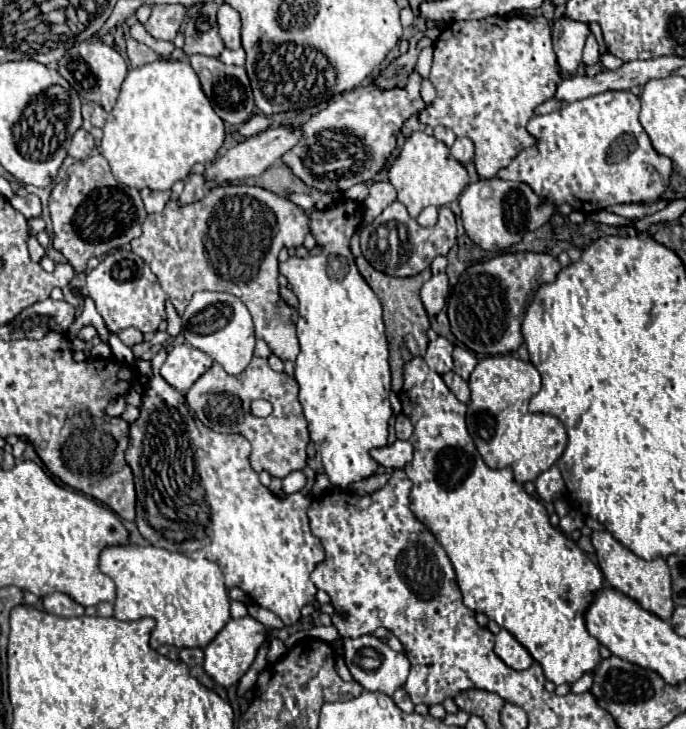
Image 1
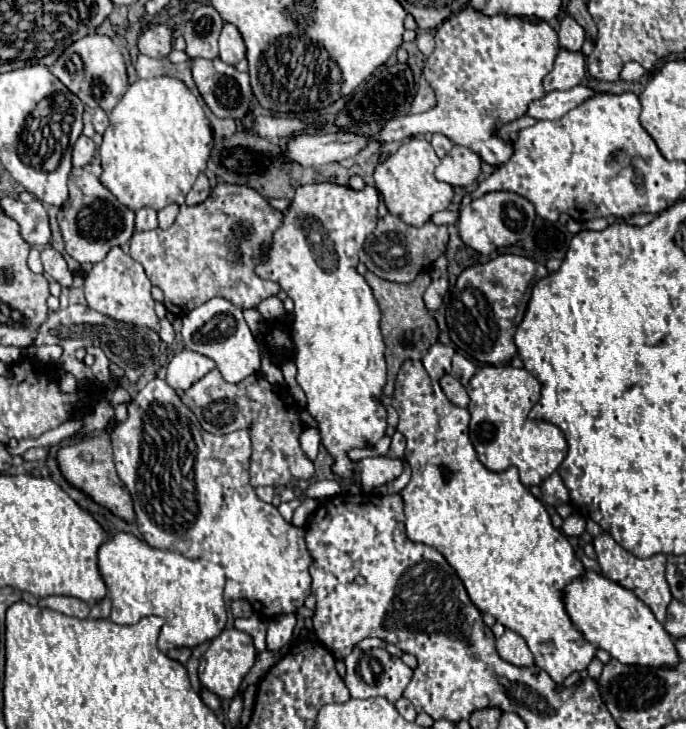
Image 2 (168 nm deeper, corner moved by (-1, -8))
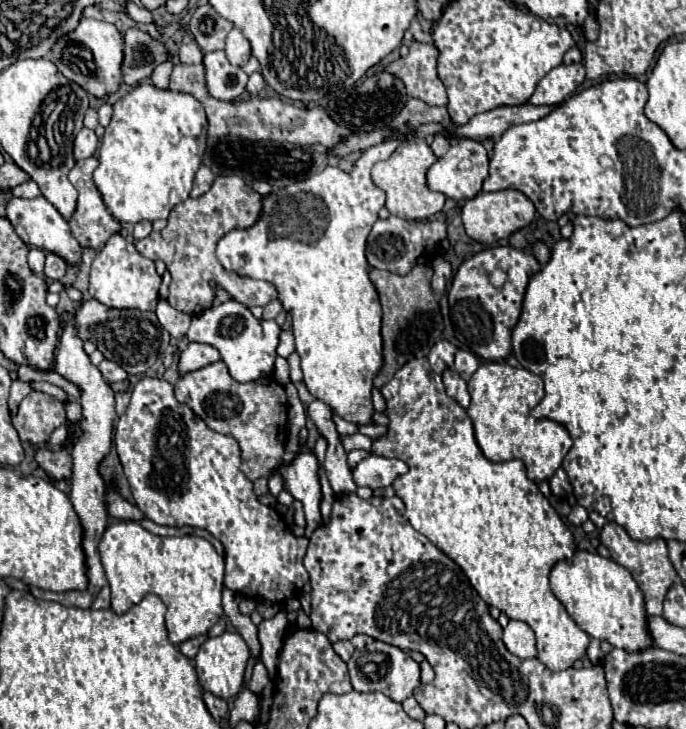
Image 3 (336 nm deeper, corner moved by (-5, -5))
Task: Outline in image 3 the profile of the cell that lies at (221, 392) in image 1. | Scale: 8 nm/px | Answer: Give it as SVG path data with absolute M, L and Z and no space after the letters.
M224 361L210 363L202 369L180 375L174 383L174 397L188 405L212 431L230 435L238 441L242 451L242 473L256 481L258 477L270 477L282 463L286 445L286 393L272 377L264 377L252 383L236 383Z

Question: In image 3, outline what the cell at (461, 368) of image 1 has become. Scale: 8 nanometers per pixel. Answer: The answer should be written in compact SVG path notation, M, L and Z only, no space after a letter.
M462 349L456 353L456 365L454 367L456 367L456 371L460 373L460 377L464 381L468 381L472 377L472 373L478 369L478 365L480 365L480 361L474 353L462 351Z

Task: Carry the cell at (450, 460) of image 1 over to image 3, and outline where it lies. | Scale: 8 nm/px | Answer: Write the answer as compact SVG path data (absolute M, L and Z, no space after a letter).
M426 357L408 361L396 375L380 389L386 399L386 417L390 419L386 435L372 439L374 455L398 457L408 465L408 473L400 475L392 487L406 505L406 517L410 525L426 535L442 553L446 553L470 579L478 595L492 607L506 613L510 619L528 623L536 633L538 659L550 671L564 671L574 665L576 659L586 655L590 637L574 623L564 605L554 597L548 585L550 569L556 561L572 559L576 545L570 529L560 515L552 509L548 499L540 493L534 481L526 477L526 467L518 459L492 463L488 461L478 443L474 441L472 421L454 399L444 391L442 377L430 369Z

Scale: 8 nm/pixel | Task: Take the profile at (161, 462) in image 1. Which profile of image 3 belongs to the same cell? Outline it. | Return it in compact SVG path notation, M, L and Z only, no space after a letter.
M142 377L134 385L130 405L116 425L116 451L128 477L134 503L150 521L168 527L192 525L208 529L224 545L228 589L256 601L260 597L270 603L282 603L302 593L302 587L308 583L308 573L302 565L308 539L296 537L282 523L276 509L258 501L252 489L252 481L248 481L238 467L238 441L208 429L208 425L200 417L196 417L188 405L176 401L174 387L168 381Z

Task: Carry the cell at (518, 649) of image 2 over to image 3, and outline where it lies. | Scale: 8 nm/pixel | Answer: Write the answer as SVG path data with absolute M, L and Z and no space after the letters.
M512 621L504 629L504 645L506 649L520 657L520 659L532 659L536 657L536 639L534 631L524 621Z

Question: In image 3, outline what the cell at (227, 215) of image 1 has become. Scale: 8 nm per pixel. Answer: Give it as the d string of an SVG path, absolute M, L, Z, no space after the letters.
M220 175L214 179L208 193L186 199L180 205L176 205L170 211L168 225L162 231L152 231L146 239L136 243L136 249L150 257L152 261L162 259L172 273L172 285L168 303L188 315L198 315L200 311L210 309L214 301L214 287L210 281L214 281L220 289L224 289L234 301L242 305L266 305L276 299L276 289L266 281L256 281L250 277L242 277L236 273L230 273L218 265L214 249L222 235L226 235L230 229L244 229L254 225L258 219L258 213L262 209L262 195L250 189L250 185L244 183L238 175Z

